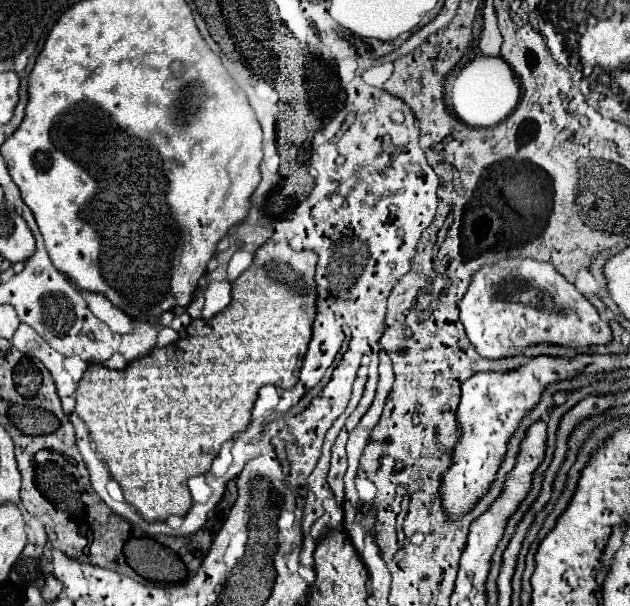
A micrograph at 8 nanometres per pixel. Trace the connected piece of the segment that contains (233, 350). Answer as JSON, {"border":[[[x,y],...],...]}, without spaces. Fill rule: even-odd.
{"border":[[[269,242],[265,246],[261,246],[255,252],[255,258],[251,262],[251,266],[235,280],[231,282],[231,304],[215,314],[211,320],[197,320],[191,322],[187,328],[187,338],[177,340],[175,344],[169,344],[165,348],[155,348],[151,350],[149,356],[139,358],[137,362],[127,364],[125,370],[111,370],[103,364],[91,362],[83,374],[83,378],[79,380],[79,388],[77,388],[77,408],[75,412],[83,418],[83,422],[87,424],[89,432],[91,432],[91,440],[97,446],[97,452],[103,456],[103,462],[107,464],[111,476],[119,482],[125,500],[135,506],[139,510],[139,514],[147,520],[167,520],[169,516],[185,516],[187,510],[191,508],[191,494],[187,488],[187,480],[199,474],[205,474],[213,462],[213,458],[217,456],[219,448],[237,432],[243,432],[251,420],[251,408],[255,404],[257,398],[257,390],[265,384],[273,384],[273,386],[281,386],[281,388],[293,388],[299,380],[299,370],[303,366],[303,356],[307,352],[307,344],[311,338],[311,322],[315,316],[315,272],[313,272],[313,264],[317,264],[317,254],[311,250],[303,250],[303,252],[295,252],[287,242]]]}

